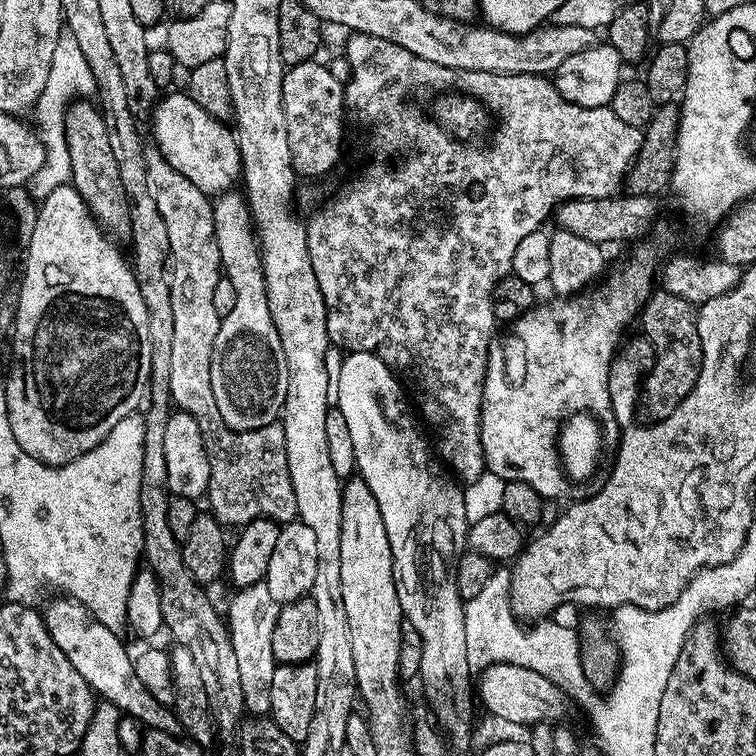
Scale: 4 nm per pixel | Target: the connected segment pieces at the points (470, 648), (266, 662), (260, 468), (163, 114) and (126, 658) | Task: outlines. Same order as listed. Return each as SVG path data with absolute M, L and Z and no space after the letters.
M504 566L497 567L486 586L479 594L465 601L464 621L466 622L466 650L468 668L481 672L494 664L512 663L534 670L534 652L538 650L538 629L535 626L522 630L519 619L513 614L510 594L512 574Z
M264 580L246 588L241 588L236 594L228 612L226 611L226 623L231 634L231 645L234 646L234 654L237 655L243 702L248 706L248 692L264 692L264 711L270 714L271 683L277 665L271 649L271 638L281 605L271 595Z
M214 386L208 388L208 412L196 412L196 396L188 392L188 404L179 411L188 412L202 430L206 454L210 462L210 482L206 501L211 515L225 526L243 526L258 518L277 522L297 519L294 486L287 462L286 434L279 423L268 424L255 432L236 432L222 418L218 402L214 402Z
M169 91L168 97L161 99L152 112L152 136L154 146L178 170L186 174L198 190L209 194L229 191L232 184L241 179L240 147L236 145L233 129L225 121L216 120L198 102L194 102L183 91Z
M65 596L55 597L45 609L42 617L48 633L62 650L74 670L86 679L103 701L114 705L123 715L135 719L151 731L166 732L177 735L181 731L175 711L165 704L160 704L146 686L139 681L136 665L131 653L118 638L119 633L106 627L88 608L77 600Z

